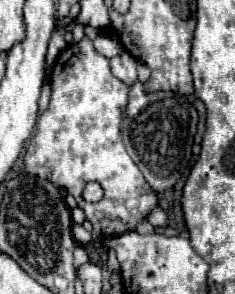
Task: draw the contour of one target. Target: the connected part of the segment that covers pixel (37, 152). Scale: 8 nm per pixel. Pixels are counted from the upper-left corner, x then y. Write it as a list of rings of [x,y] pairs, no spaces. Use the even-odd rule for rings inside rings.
[[[83,38],[77,44],[69,44],[53,64],[49,108],[39,116],[37,130],[25,150],[25,172],[45,178],[53,186],[63,188],[71,196],[75,196],[77,206],[83,208],[87,220],[93,224],[93,236],[121,236],[123,232],[135,230],[135,226],[145,220],[147,214],[157,206],[155,190],[145,182],[141,170],[127,154],[121,140],[121,120],[127,106],[127,92],[129,88],[111,74],[109,60],[95,52],[89,38]],[[87,182],[99,182],[105,190],[103,200],[99,200],[97,204],[89,204],[81,196]]]

